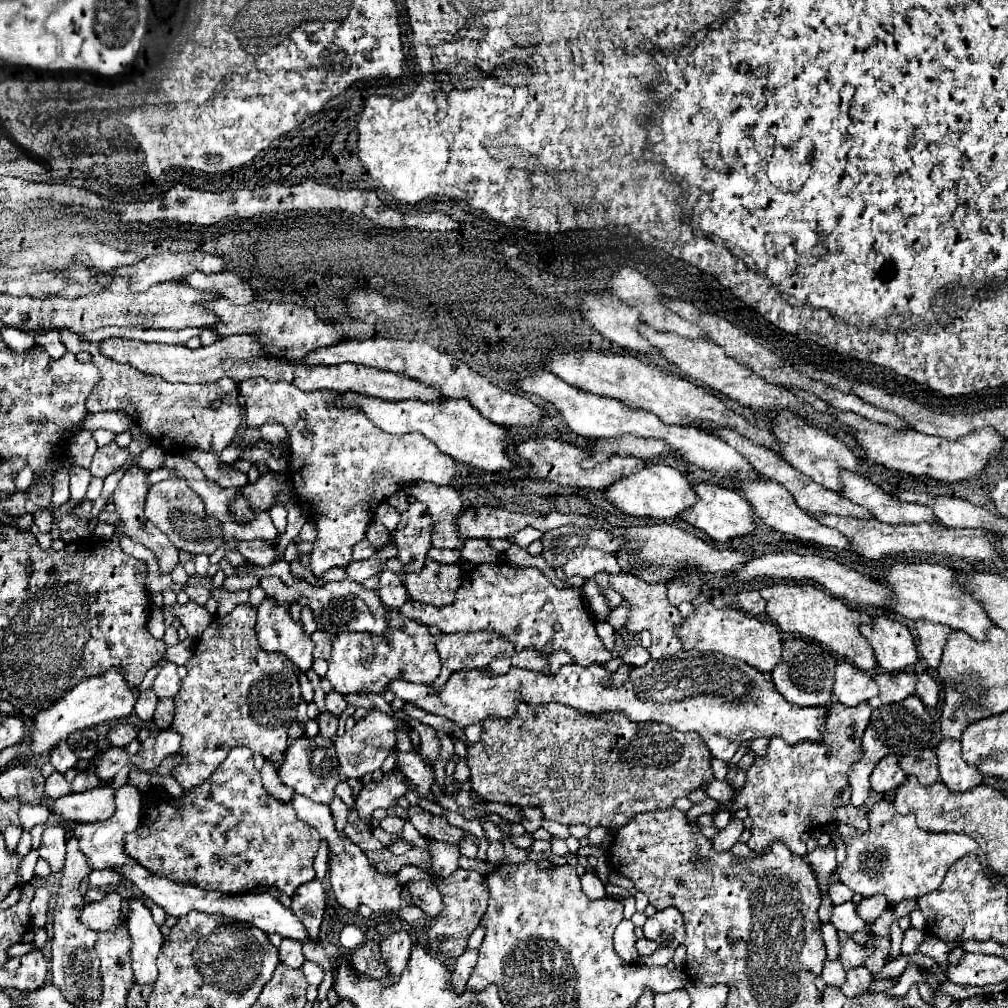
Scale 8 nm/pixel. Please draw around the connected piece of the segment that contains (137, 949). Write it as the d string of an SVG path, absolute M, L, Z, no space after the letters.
M129 894L129 914L127 914L127 930L131 936L131 966L135 972L137 984L145 986L155 982L157 976L157 954L163 944L163 934L159 926L153 922L151 910L137 894Z

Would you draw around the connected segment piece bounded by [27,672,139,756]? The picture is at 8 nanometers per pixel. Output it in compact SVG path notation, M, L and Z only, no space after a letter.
M107 672L107 676L93 676L91 680L81 680L77 688L67 692L63 700L57 700L51 704L51 708L45 708L33 718L33 726L29 730L29 750L31 756L41 756L57 748L59 742L67 740L71 732L91 728L103 722L111 722L113 718L121 718L133 712L133 706L139 698L137 688L127 688L123 676L119 672Z

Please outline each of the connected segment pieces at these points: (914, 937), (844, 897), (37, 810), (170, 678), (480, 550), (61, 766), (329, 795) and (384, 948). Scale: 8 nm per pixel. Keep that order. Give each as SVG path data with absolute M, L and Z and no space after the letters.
M909 926L905 930L905 938L903 938L903 946L901 946L901 952L903 954L915 954L917 948L921 946L921 942L927 938L927 932L925 930L917 930L913 926Z
M835 882L835 884L831 884L831 888L829 888L829 898L831 898L831 902L837 906L837 904L843 904L843 902L849 902L849 900L853 898L853 890L847 888L847 886L841 884L841 882Z
M23 804L19 809L20 824L24 830L30 831L36 824L45 823L49 814L49 809L44 804Z
M167 662L156 676L152 689L159 699L173 698L177 694L179 684L181 684L177 669L178 666L176 664Z
M467 540L465 546L461 548L463 560L471 564L481 564L481 562L497 562L499 552L495 552L487 540Z
M63 742L63 744L59 744L57 750L51 752L51 764L53 764L53 768L55 768L57 772L65 774L67 770L71 770L71 768L77 764L77 756L71 752L69 744Z
M315 736L315 738L299 738L293 740L289 744L287 756L285 756L285 764L279 770L281 780L291 786L295 792L315 800L315 802L323 802L329 804L335 796L335 786L339 784L341 776L339 776L339 760L333 748L331 740L325 740L323 736Z
M395 932L382 937L380 941L381 959L389 967L389 974L393 978L383 984L385 987L391 986L403 972L409 952L411 952L411 936L407 932Z

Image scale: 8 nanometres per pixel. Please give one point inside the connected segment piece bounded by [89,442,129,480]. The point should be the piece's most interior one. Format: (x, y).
(108, 458)

